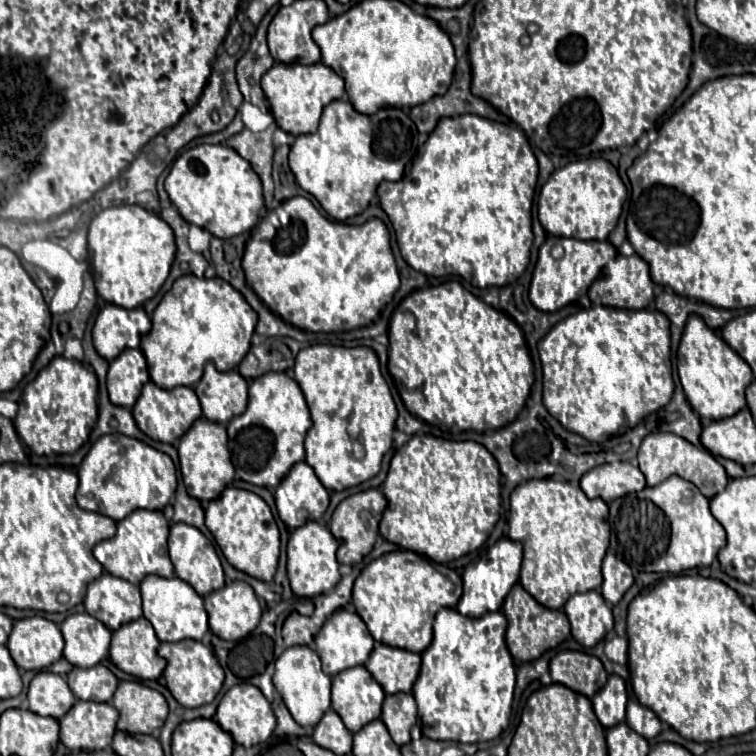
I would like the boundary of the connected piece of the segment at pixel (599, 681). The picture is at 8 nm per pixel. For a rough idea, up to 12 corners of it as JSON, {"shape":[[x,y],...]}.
{"shape":[[582,651],[550,661],[554,683],[586,697],[608,679],[602,661]]}

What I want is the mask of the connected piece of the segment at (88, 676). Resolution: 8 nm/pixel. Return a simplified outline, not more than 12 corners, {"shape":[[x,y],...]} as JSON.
{"shape":[[102,663],[74,667],[66,681],[78,699],[112,699],[118,679]]}

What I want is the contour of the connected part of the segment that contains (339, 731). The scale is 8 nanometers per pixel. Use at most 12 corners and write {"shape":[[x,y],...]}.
{"shape":[[336,711],[314,727],[314,743],[336,755],[352,753],[352,733]]}

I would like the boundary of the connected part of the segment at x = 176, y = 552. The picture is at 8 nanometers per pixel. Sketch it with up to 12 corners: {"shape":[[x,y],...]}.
{"shape":[[174,523],[168,537],[176,577],[204,597],[224,585],[214,545]]}

